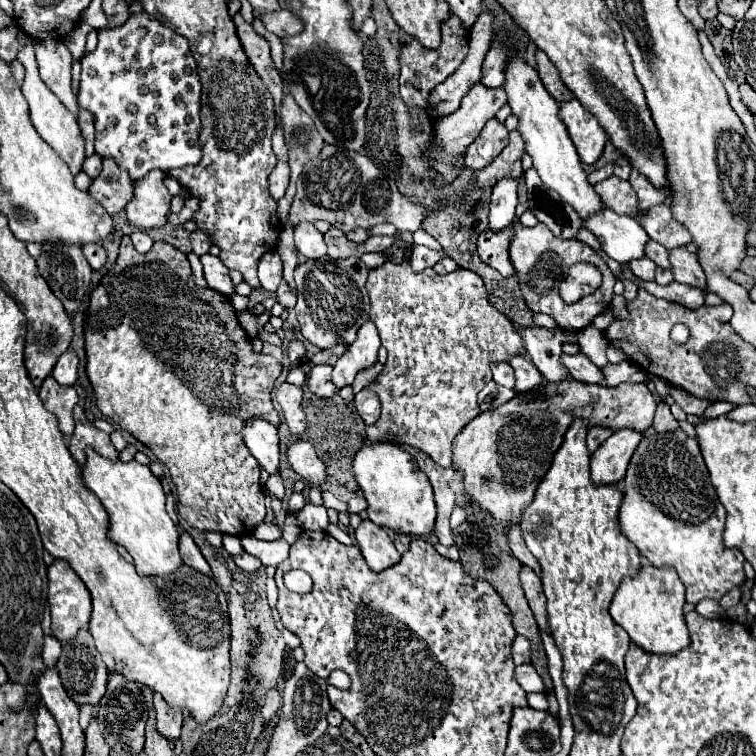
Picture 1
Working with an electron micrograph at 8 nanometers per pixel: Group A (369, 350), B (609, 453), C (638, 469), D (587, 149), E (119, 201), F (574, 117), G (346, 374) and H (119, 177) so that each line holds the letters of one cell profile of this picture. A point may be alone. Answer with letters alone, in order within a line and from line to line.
A G
B
C
D F
E H

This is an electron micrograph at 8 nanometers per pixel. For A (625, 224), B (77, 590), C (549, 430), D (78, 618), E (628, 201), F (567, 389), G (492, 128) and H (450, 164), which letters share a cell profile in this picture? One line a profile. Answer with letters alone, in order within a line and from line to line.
A
B D
C F
E
G
H

